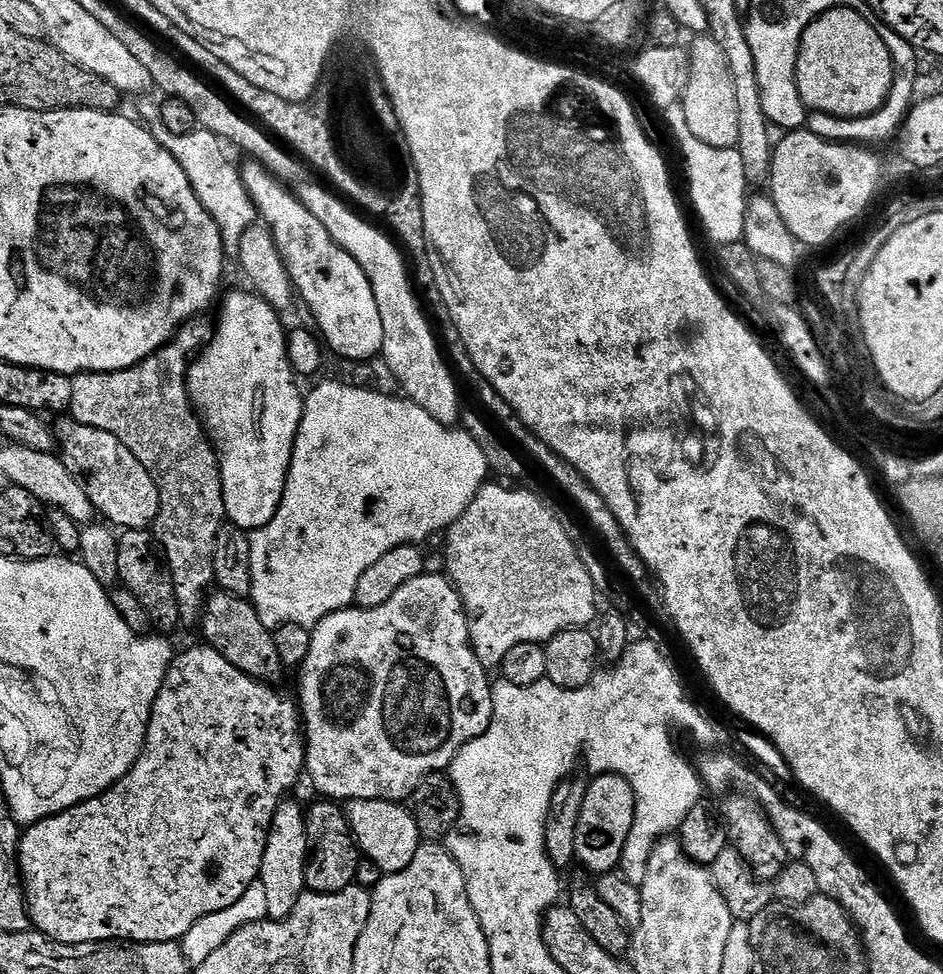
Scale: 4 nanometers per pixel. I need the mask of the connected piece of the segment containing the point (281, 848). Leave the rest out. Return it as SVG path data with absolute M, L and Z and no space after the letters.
M293 798L285 799L274 814L274 822L268 831L266 850L262 854L262 866L258 883L266 890L267 919L284 920L298 906L298 898L305 892L304 879L308 864L308 817L305 809Z

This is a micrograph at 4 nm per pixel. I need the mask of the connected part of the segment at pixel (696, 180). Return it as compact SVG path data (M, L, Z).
M683 103L668 106L666 113L668 124L676 135L676 144L684 155L684 168L688 171L688 192L700 215L701 226L708 231L709 238L716 246L743 241L750 185L746 178L746 166L742 166L742 154L736 148L706 146L706 142L694 138L694 133L686 123Z

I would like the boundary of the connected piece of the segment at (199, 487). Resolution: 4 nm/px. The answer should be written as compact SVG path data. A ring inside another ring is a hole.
M191 327L180 331L158 349L153 356L146 357L133 368L121 372L81 372L72 377L74 398L71 411L79 424L94 426L114 434L142 466L154 478L160 495L160 517L154 525L156 541L164 547L168 565L174 578L174 594L178 598L180 619L185 625L195 625L204 611L204 601L216 584L214 568L214 542L218 542L218 530L226 523L226 506L222 494L220 460L212 447L204 425L188 398L188 366L198 350L206 344L206 336L191 332Z

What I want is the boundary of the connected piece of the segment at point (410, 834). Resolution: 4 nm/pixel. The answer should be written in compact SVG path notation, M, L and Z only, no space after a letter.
M350 800L347 801L348 824L356 839L361 853L367 859L378 862L378 866L386 874L401 872L414 862L414 854L418 854L422 837L418 830L418 822L407 807L396 800Z

